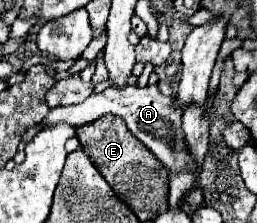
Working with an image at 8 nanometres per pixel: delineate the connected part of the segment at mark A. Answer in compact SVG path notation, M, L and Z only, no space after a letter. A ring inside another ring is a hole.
M128 85L124 91L118 91L114 87L108 87L102 93L92 93L86 101L78 105L68 105L68 107L54 107L50 113L40 121L40 127L52 127L54 123L70 123L70 127L80 127L86 123L96 121L98 117L112 113L118 115L126 121L130 133L142 141L168 169L182 169L186 163L190 163L190 155L184 147L182 139L182 111L172 109L174 97L164 97L158 89L158 85L148 85L144 89Z

